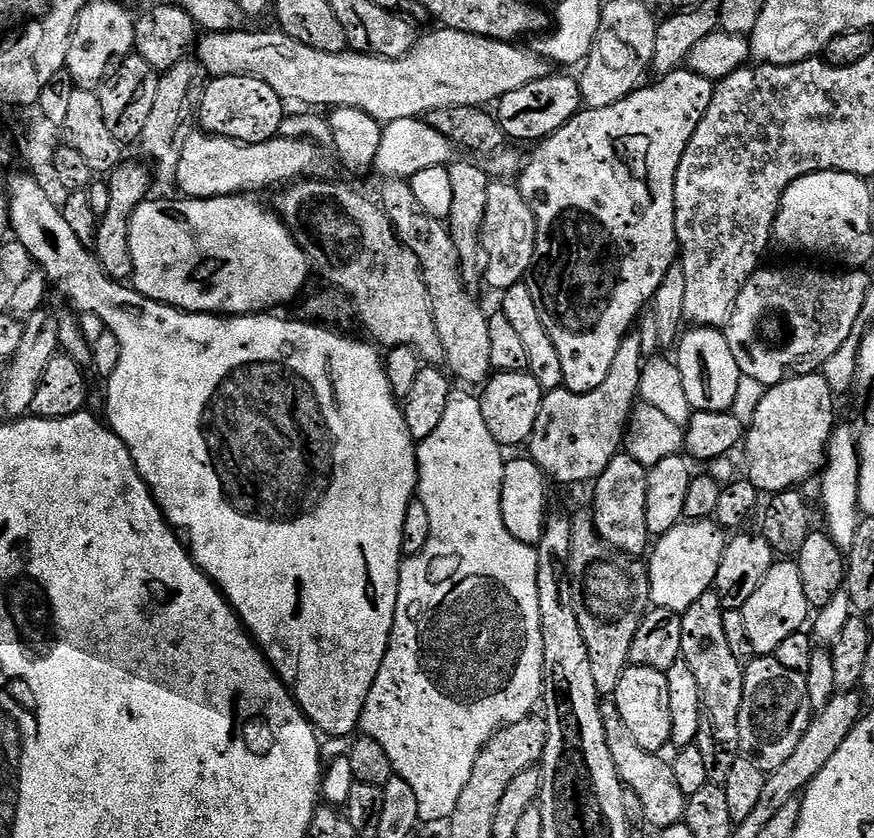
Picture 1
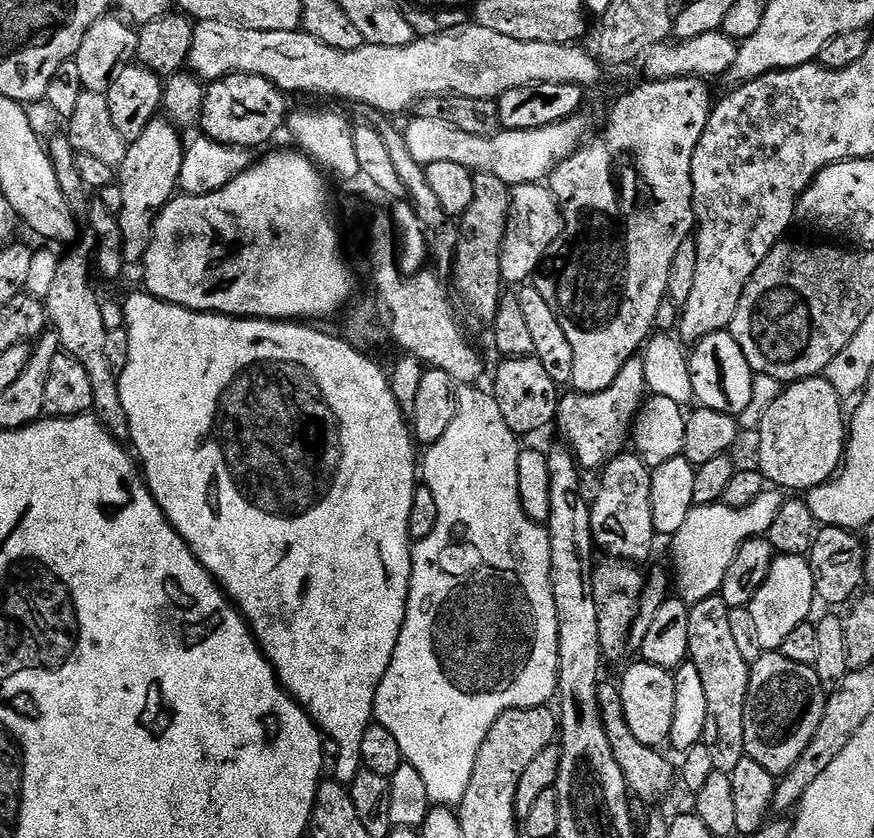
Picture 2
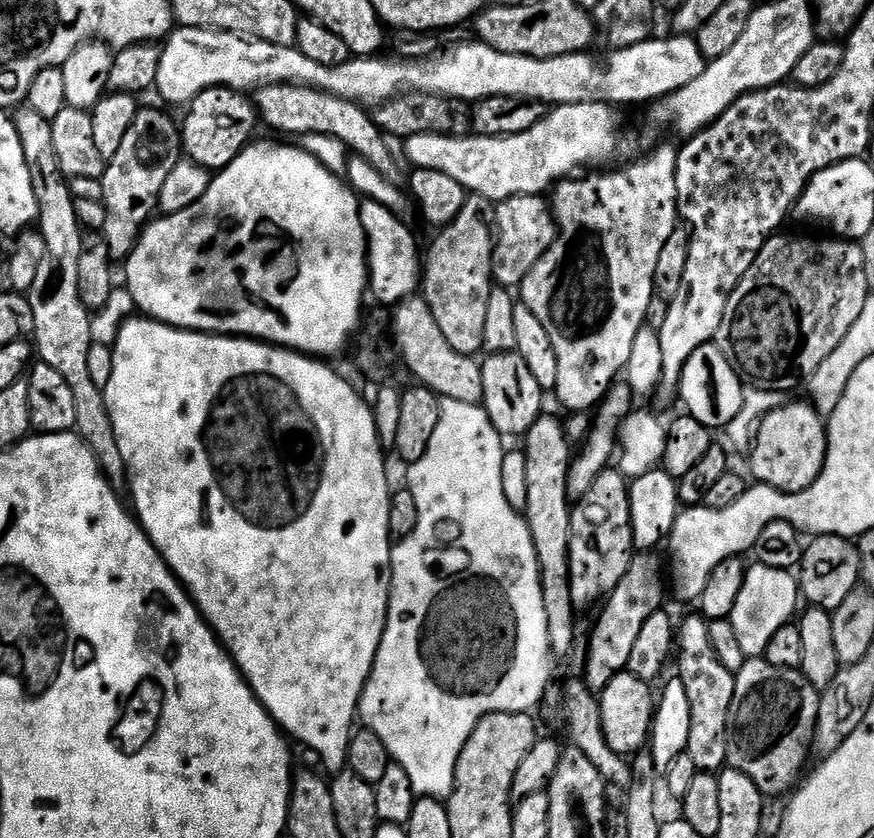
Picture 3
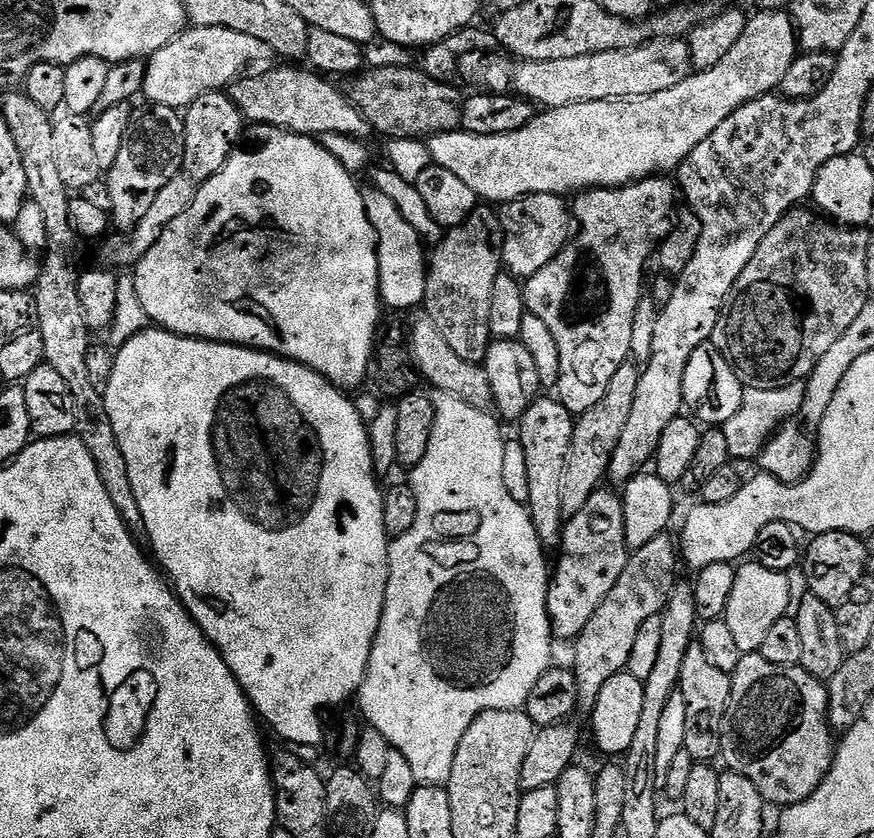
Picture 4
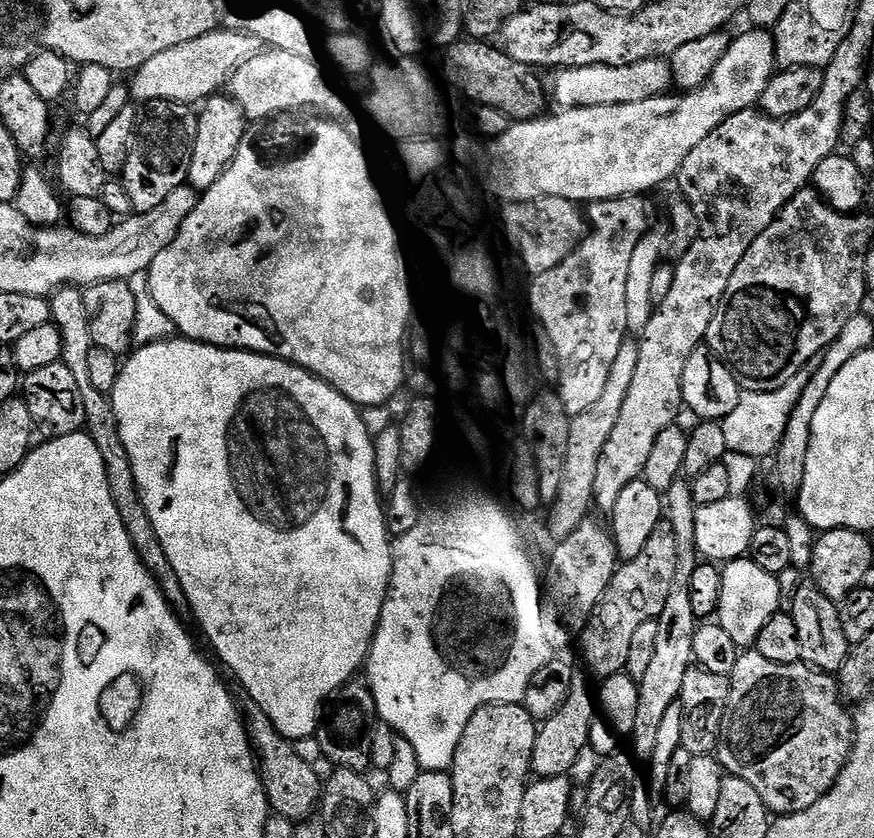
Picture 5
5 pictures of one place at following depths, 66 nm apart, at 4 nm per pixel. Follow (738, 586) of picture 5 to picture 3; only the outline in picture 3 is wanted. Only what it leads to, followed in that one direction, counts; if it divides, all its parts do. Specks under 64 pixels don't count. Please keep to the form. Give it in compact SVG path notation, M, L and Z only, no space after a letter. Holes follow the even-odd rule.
M759 562L753 565L745 571L742 590L738 602L734 602L730 619L745 657L760 658L766 646L770 646L770 638L774 638L782 626L793 623L796 607L802 604L802 593L797 577L789 569L771 568Z

